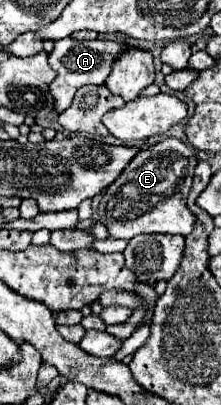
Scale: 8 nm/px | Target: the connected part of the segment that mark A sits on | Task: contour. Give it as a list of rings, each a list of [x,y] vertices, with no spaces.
[[[59,39],[55,41],[55,49],[49,55],[49,65],[57,71],[55,81],[51,83],[51,95],[55,97],[55,111],[61,113],[67,109],[73,101],[73,95],[79,87],[93,83],[93,85],[103,85],[105,79],[111,73],[111,65],[115,59],[119,59],[129,47],[125,43],[117,41],[105,41],[105,39],[95,39],[95,41],[75,41],[75,39]]]

